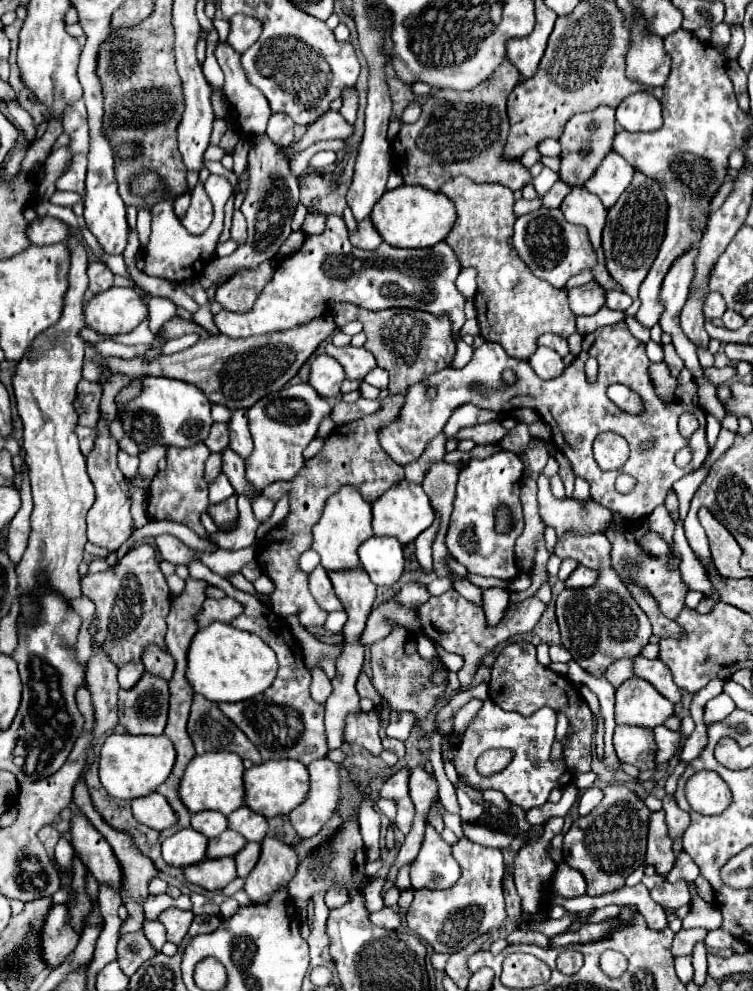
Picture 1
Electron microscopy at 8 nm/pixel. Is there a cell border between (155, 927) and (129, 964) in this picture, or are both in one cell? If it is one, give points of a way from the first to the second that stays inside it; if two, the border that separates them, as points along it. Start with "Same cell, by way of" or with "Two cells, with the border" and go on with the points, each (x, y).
Two cells, with the border (142, 930), (145, 933), (147, 940), (151, 942), (153, 948), (158, 953)

